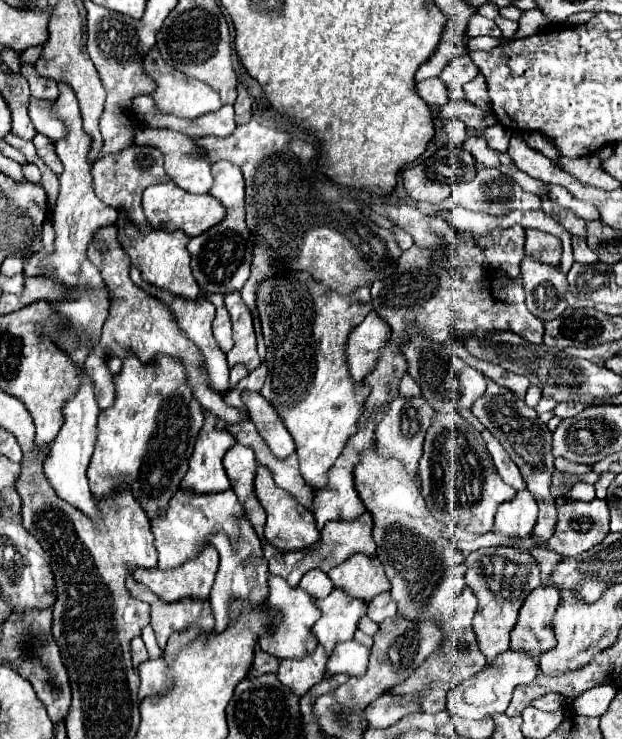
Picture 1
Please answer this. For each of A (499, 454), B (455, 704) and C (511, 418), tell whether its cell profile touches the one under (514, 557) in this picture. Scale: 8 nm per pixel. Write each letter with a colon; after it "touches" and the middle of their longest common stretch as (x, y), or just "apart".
A: apart
B: touches (497, 656)
C: touches (537, 565)

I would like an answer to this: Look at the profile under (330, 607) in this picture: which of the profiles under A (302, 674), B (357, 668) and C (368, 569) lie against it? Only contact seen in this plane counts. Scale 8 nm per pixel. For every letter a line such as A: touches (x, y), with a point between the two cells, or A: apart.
A: touches (324, 648)
B: touches (337, 643)
C: touches (351, 595)

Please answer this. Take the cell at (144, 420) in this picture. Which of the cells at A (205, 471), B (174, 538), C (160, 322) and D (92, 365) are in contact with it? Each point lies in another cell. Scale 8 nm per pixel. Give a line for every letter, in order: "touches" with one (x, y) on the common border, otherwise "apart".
A: touches (193, 446)
B: touches (168, 503)
C: touches (177, 359)
D: touches (114, 395)

